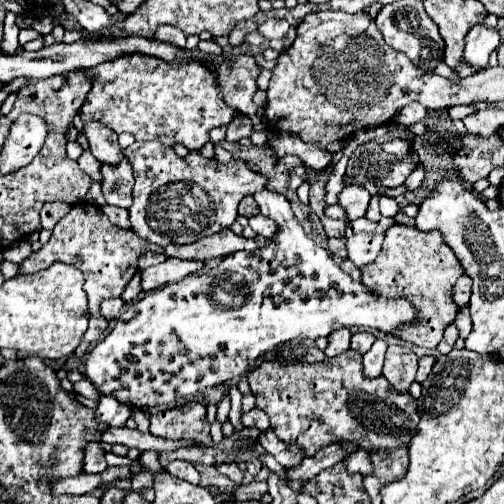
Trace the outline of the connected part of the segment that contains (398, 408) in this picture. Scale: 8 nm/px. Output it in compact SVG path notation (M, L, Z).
M352 349L334 359L324 359L314 365L280 365L278 361L264 361L248 373L248 379L258 409L262 409L270 417L270 429L282 441L298 443L306 451L306 455L314 455L318 449L330 445L332 441L352 441L366 451L396 449L400 445L408 445L410 437L416 433L410 431L410 421L418 421L416 399L412 399L410 393L396 393L384 377L366 379L362 375L362 355Z

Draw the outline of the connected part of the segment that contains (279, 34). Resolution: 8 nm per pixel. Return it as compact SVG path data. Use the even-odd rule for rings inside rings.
M268 19L258 27L258 33L264 35L268 41L272 39L282 39L288 33L290 25L286 19Z

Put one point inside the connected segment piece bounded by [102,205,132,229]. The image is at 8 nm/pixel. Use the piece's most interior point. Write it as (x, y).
(118, 216)

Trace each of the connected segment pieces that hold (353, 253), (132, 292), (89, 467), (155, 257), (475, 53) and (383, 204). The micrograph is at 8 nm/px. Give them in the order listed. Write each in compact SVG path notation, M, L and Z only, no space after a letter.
M360 217L360 219L348 221L344 237L346 237L348 259L356 267L364 267L380 253L384 229L378 223L372 223L366 217Z
M138 271L131 279L131 281L127 284L124 292L121 295L121 298L125 303L130 303L141 292L140 281L141 271Z
M90 443L86 447L86 455L84 455L84 473L100 473L104 469L106 469L104 451L100 449L98 443Z
M148 251L148 253L144 253L142 259L138 261L138 267L140 267L140 269L146 269L146 267L150 267L150 265L158 265L158 263L162 263L164 259L166 259L166 255L160 255L160 253L152 253L152 251Z
M474 25L466 35L464 59L474 67L486 67L490 53L500 45L500 31L496 27Z
M382 197L382 199L380 199L380 211L382 211L382 215L386 215L386 217L394 217L400 209L398 209L398 203L396 203L394 199Z

